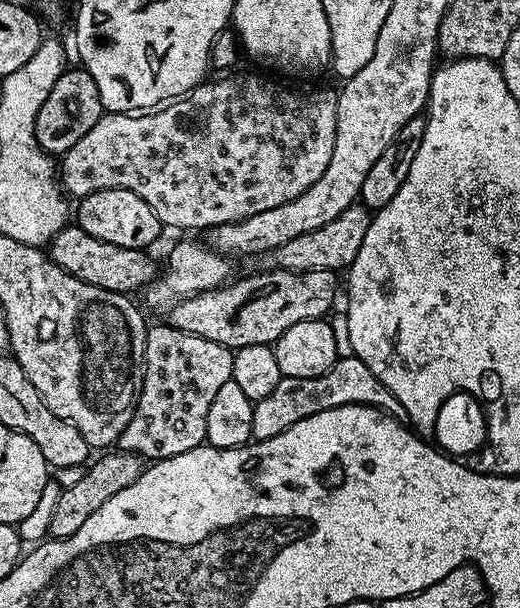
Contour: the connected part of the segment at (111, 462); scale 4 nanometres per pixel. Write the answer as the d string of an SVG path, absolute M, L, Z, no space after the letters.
M120 448L94 457L88 463L82 479L71 487L62 489L59 501L55 503L55 509L51 515L48 537L50 539L66 538L75 532L79 532L79 528L83 528L83 523L94 512L99 512L101 505L107 500L111 500L111 496L115 496L115 492L123 492L123 488L135 484L135 480L139 480L139 476L145 471L145 467L146 463L141 455L132 454Z

